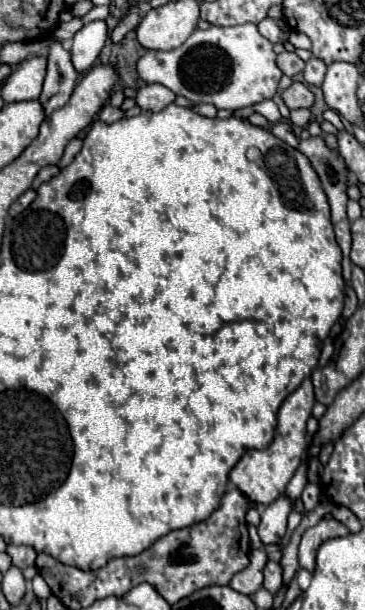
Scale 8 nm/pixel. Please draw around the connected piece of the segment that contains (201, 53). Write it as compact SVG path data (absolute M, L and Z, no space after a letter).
M255 24L211 26L207 30L195 30L175 50L147 50L137 60L137 74L141 80L163 84L195 104L207 102L215 108L239 110L275 96L283 76L275 58L273 44L259 34Z

